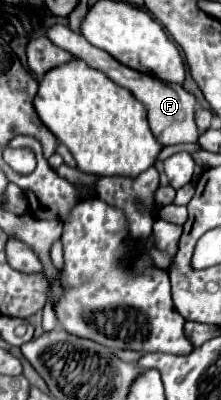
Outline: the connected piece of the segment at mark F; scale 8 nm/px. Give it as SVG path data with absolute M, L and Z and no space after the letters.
M54 25L54 27L46 33L46 37L48 37L50 41L54 41L58 47L66 49L68 53L72 53L74 57L86 61L92 69L98 69L98 71L102 71L104 75L108 75L108 79L112 79L116 85L126 87L126 89L146 107L150 129L152 129L154 137L156 137L158 141L162 141L162 145L196 143L196 141L198 141L200 131L198 131L196 121L194 121L196 97L194 97L192 93L188 93L182 85L160 81L158 77L152 77L152 75L148 75L148 73L140 73L140 71L136 71L136 69L130 69L130 67L118 63L114 57L110 57L110 55L104 53L102 49L90 45L82 35L70 31L70 29L64 27L64 25Z

